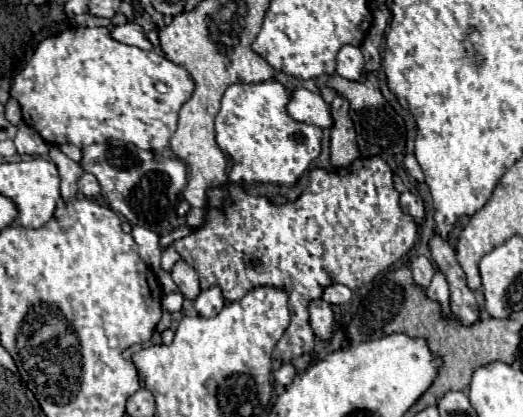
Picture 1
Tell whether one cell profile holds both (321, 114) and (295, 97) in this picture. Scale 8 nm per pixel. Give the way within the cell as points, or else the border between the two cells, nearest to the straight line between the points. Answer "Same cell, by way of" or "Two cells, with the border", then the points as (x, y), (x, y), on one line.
Same cell, by way of (307, 99)

